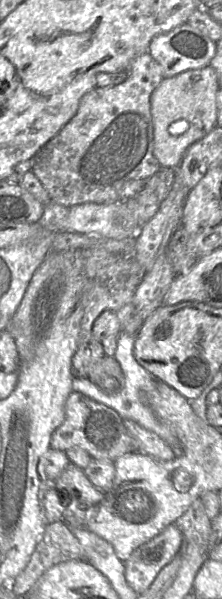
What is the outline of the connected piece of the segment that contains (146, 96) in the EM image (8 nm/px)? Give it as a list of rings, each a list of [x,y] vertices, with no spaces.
[[[149,53],[137,56],[128,68],[128,77],[120,84],[104,88],[94,88],[86,93],[79,103],[78,110],[74,117],[63,126],[63,128],[49,140],[34,156],[34,164],[31,171],[40,180],[47,190],[50,200],[66,207],[76,206],[82,203],[109,204],[121,201],[121,190],[124,184],[130,180],[147,179],[154,176],[162,166],[154,156],[154,127],[151,114],[151,95],[163,79],[160,65]]]

